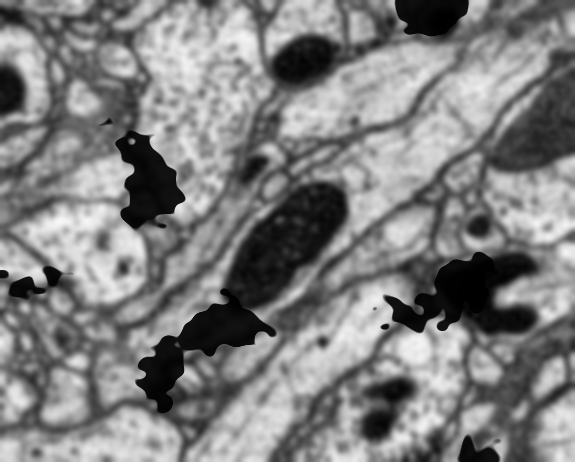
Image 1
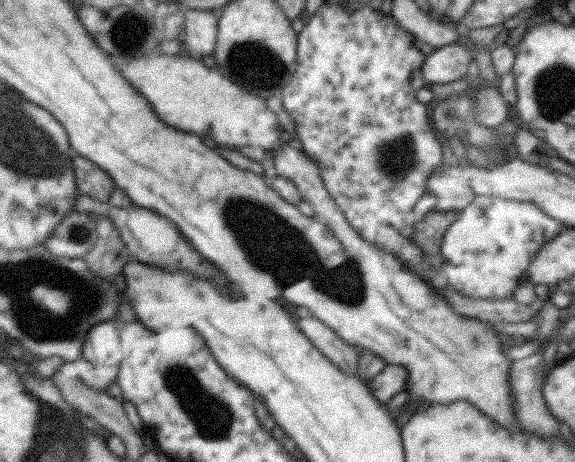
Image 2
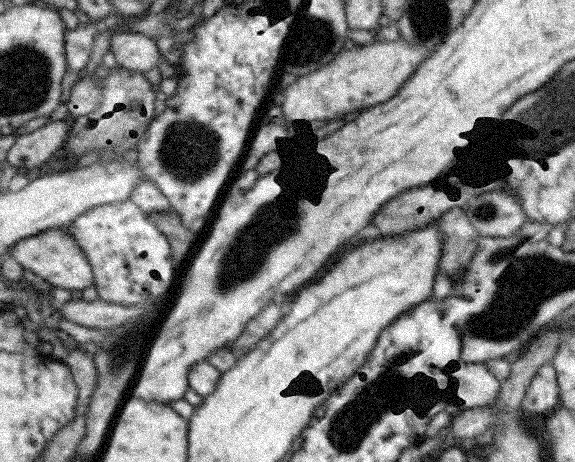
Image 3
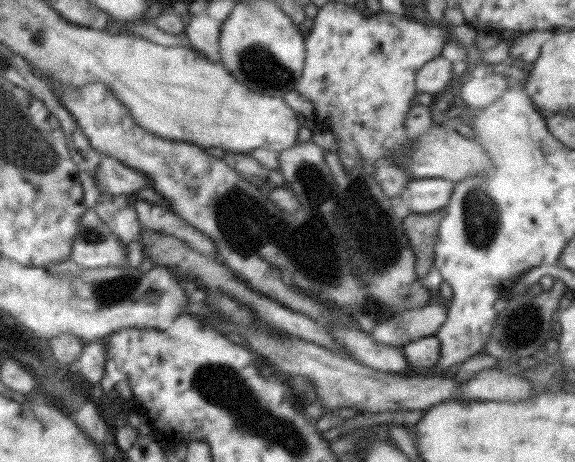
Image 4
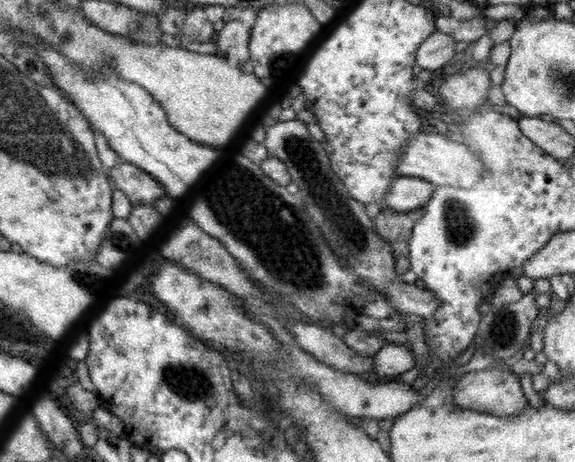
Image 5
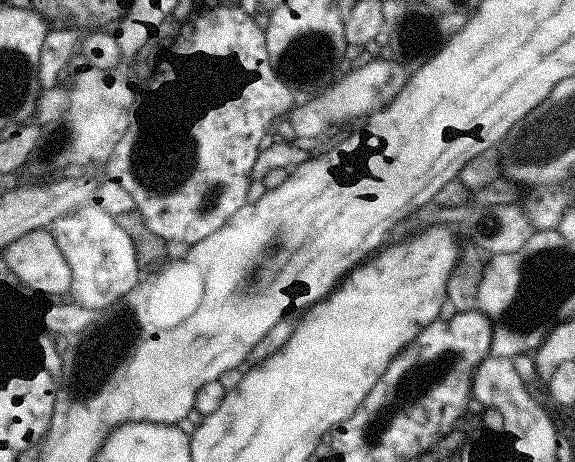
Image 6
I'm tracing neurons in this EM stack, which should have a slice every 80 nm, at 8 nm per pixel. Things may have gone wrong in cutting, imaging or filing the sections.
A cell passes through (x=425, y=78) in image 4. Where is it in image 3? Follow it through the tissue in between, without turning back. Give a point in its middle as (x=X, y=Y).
(x=134, y=51)

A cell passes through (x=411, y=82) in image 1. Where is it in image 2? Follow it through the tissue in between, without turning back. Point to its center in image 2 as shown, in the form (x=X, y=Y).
(x=185, y=94)

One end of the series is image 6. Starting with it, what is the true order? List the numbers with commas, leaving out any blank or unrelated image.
6, 3, 2, 1, 5, 4

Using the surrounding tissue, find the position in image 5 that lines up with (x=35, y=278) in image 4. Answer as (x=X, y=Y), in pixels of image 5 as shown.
(x=67, y=284)

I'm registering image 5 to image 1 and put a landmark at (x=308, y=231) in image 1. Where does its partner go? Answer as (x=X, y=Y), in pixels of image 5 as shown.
(x=243, y=213)

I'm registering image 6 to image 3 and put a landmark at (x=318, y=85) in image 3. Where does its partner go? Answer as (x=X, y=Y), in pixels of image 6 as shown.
(x=321, y=101)

